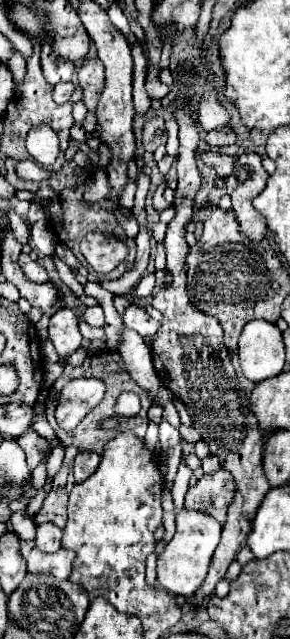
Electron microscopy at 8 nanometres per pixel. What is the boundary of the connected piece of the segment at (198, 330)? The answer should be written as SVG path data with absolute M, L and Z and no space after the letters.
M182 107L176 111L176 121L180 125L180 149L176 157L177 187L174 195L174 219L168 225L164 247L168 255L166 273L172 275L172 285L160 287L160 291L154 295L152 305L164 315L164 321L154 335L154 341L150 345L152 359L156 373L160 381L186 405L188 415L192 417L194 427L202 433L204 441L210 445L212 455L218 455L222 459L224 469L228 469L234 475L236 481L236 497L228 511L228 521L222 527L222 539L214 553L214 559L210 563L210 571L202 587L196 591L196 607L200 607L202 599L214 591L216 581L224 577L228 565L234 561L240 547L246 543L246 537L250 533L250 523L246 515L254 515L258 505L262 503L264 495L268 493L268 479L262 471L262 447L264 439L260 437L260 431L254 431L258 427L258 419L250 411L250 399L246 391L240 385L240 379L234 371L230 351L222 343L222 327L216 317L200 311L188 297L188 283L186 283L186 255L190 251L184 235L186 225L190 223L192 211L194 211L194 199L200 189L200 173L194 161L194 149L200 141L200 131L194 125L192 109Z

